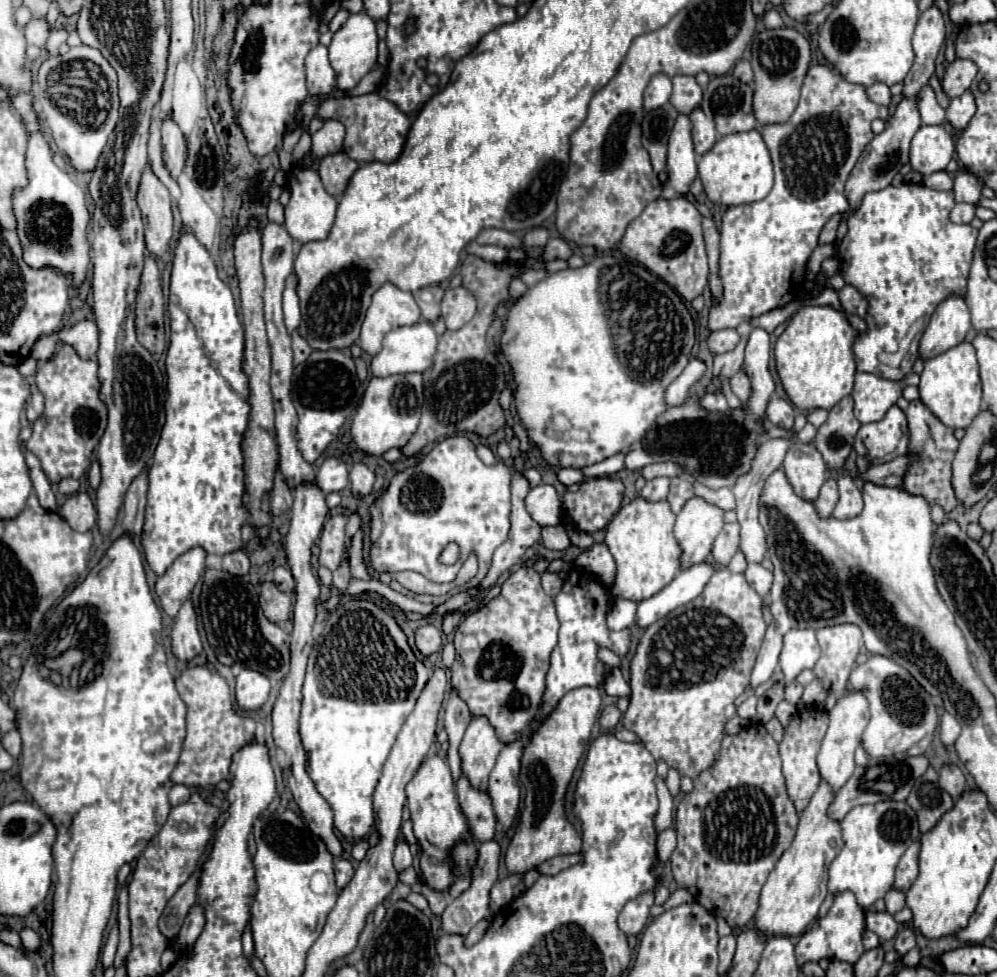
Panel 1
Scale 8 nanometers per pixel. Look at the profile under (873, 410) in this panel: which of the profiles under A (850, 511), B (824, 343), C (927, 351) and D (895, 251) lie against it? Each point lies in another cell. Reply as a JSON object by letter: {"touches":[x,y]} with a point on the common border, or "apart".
{"A":"apart","B":{"touches":[853,383]},"C":"apart","D":{"touches":[881,376]}}

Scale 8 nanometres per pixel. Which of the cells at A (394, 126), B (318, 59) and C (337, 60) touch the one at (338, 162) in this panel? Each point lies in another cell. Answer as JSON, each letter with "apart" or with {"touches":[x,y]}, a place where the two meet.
{"A":{"touches":[350,157]},"B":"apart","C":"apart"}

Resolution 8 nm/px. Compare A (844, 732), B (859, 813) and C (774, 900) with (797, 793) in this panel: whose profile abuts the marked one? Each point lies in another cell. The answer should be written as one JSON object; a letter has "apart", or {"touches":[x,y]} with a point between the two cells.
{"A":{"touches":[820,747]},"B":"apart","C":{"touches":[810,797]}}

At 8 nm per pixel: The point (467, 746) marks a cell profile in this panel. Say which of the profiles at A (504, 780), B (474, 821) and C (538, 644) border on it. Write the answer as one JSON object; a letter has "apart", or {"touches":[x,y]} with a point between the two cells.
{"A":{"touches":[493,768]},"B":{"touches":[473,786]},"C":{"touches":[490,726]}}

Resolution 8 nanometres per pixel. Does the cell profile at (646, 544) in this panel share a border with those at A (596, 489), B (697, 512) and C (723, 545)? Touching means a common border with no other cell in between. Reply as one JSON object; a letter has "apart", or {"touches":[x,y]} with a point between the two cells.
{"A":{"touches":[612,517]},"B":{"touches":[676,541]},"C":"apart"}

